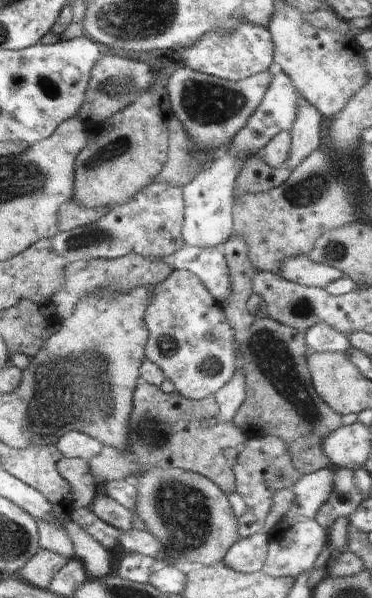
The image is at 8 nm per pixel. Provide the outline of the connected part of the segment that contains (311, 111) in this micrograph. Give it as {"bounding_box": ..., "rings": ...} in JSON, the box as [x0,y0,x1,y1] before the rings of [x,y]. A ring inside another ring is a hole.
{"bounding_box":[286,96,327,169],"rings":[[[300,96],[300,107],[291,129],[291,150],[286,160],[286,168],[294,169],[302,163],[325,140],[325,125],[327,120],[316,111],[309,102],[302,103],[304,99]]]}

